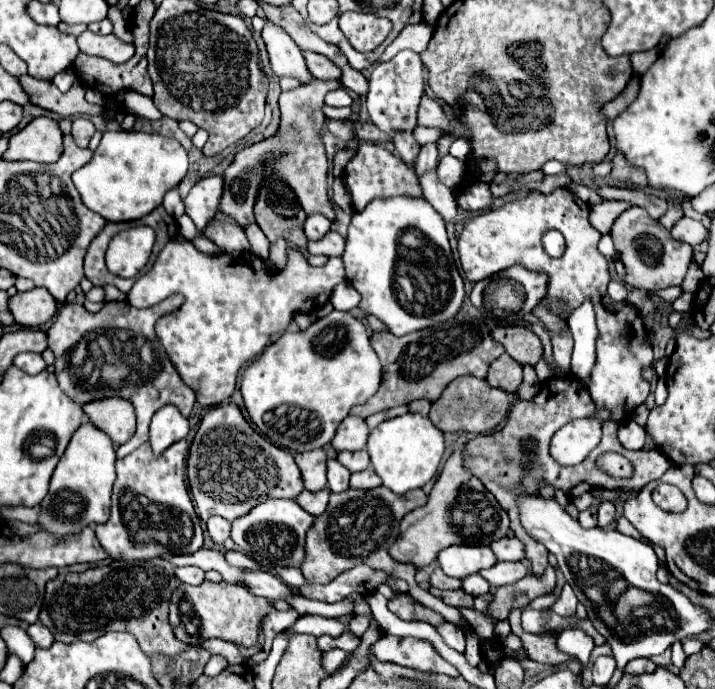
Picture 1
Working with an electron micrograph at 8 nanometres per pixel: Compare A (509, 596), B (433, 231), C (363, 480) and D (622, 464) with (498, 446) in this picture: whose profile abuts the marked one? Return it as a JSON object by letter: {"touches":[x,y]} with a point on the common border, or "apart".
{"A":{"touches":[538,575]},"B":"apart","C":"apart","D":{"touches":[623,457]}}

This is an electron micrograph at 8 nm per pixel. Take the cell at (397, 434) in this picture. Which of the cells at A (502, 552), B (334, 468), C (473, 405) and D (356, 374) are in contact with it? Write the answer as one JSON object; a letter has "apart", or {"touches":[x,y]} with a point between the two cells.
{"A":"apart","B":"apart","C":{"touches":[436,427]},"D":"apart"}

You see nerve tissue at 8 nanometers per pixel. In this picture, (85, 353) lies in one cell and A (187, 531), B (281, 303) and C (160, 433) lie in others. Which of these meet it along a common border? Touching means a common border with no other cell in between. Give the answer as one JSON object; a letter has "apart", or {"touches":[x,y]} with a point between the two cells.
{"A":{"touches":[133,450]},"B":{"touches":[162,343]},"C":{"touches":[159,409]}}

